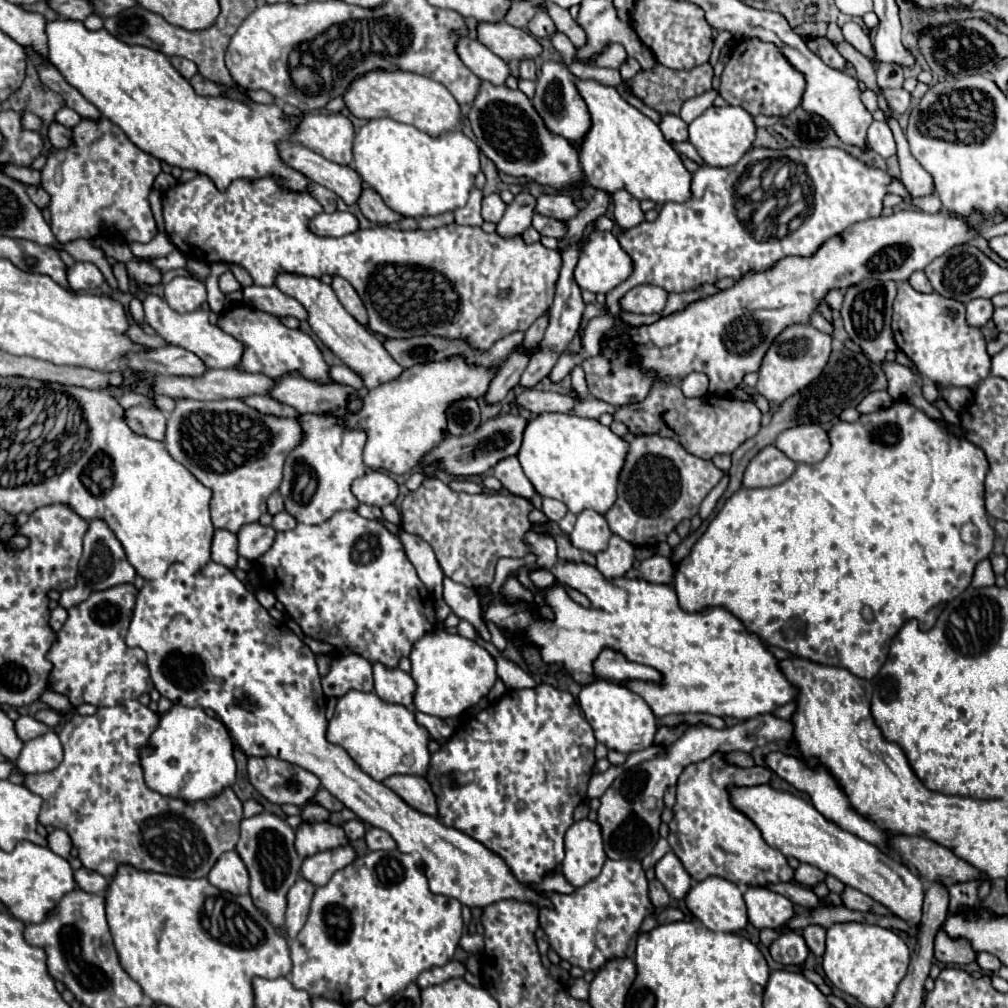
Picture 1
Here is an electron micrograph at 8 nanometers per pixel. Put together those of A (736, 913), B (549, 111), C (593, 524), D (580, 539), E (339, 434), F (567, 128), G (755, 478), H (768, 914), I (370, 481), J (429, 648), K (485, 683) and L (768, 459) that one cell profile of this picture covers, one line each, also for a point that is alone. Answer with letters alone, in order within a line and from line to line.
A
B F
C D
E
G L
H
I
J K

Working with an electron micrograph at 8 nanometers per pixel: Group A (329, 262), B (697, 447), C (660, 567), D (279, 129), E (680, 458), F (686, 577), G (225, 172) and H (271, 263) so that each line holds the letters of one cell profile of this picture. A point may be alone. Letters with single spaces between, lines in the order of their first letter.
A H
B
C
D G
E
F

